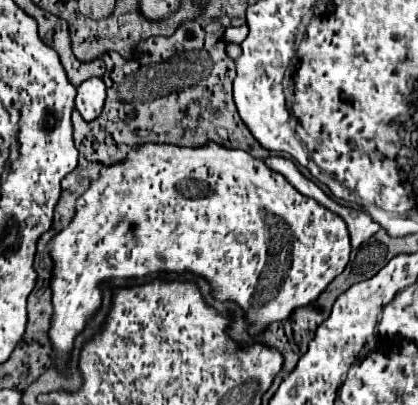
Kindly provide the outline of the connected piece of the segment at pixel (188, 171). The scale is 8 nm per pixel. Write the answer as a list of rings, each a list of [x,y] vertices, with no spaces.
[[[205,142],[203,146],[195,146],[195,148],[187,148],[187,146],[175,146],[175,144],[147,144],[147,146],[135,146],[125,160],[113,164],[113,166],[105,166],[99,176],[91,182],[89,190],[85,190],[77,204],[75,204],[75,216],[73,220],[53,236],[53,240],[49,240],[49,254],[53,260],[53,270],[51,270],[51,302],[53,302],[53,320],[51,320],[51,328],[49,328],[49,342],[53,346],[53,368],[61,374],[61,376],[69,376],[69,360],[71,360],[71,352],[73,352],[73,344],[75,338],[87,328],[87,324],[93,320],[93,316],[99,312],[101,302],[103,302],[103,290],[101,286],[105,282],[117,280],[117,278],[145,278],[149,274],[159,274],[161,272],[191,272],[199,274],[199,272],[233,272],[233,302],[237,306],[241,306],[247,326],[249,326],[249,334],[257,336],[265,330],[265,326],[273,324],[273,322],[283,322],[283,318],[289,318],[289,314],[293,314],[293,310],[301,308],[301,306],[309,306],[309,302],[315,302],[321,292],[331,284],[331,280],[335,276],[339,276],[347,262],[349,262],[349,254],[351,254],[351,242],[349,242],[349,232],[345,230],[345,222],[341,222],[341,218],[337,218],[337,214],[333,214],[331,210],[325,210],[325,206],[317,206],[317,202],[313,202],[313,198],[305,198],[303,194],[297,194],[297,190],[293,190],[293,186],[289,186],[289,182],[285,182],[285,178],[281,178],[281,174],[269,170],[265,166],[263,160],[237,150],[237,148],[225,148],[217,142]]]

